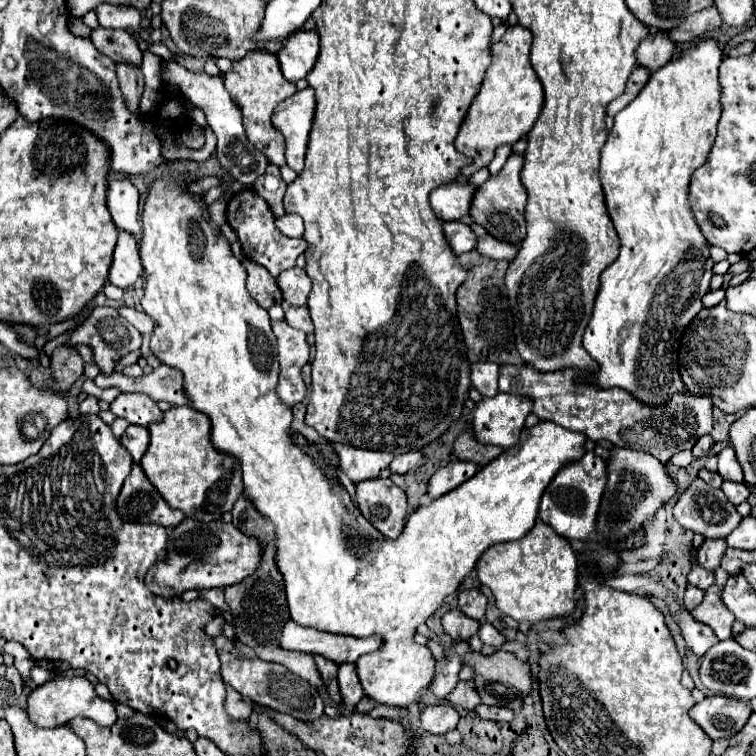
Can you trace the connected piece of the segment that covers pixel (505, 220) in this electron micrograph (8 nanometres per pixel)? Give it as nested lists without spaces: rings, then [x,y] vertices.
[[[511,154],[505,162],[503,170],[497,176],[491,176],[483,186],[479,186],[473,204],[471,216],[477,224],[481,224],[491,236],[503,242],[521,244],[525,238],[525,204],[527,204],[527,190],[519,180],[519,172],[523,168],[523,154]]]

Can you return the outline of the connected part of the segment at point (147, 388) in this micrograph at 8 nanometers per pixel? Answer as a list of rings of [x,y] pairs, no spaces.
[[[161,364],[151,374],[143,374],[139,378],[125,376],[121,372],[115,372],[113,376],[97,376],[93,380],[99,388],[111,388],[119,386],[121,392],[143,392],[151,396],[155,402],[165,400],[171,406],[185,406],[189,404],[189,398],[183,388],[183,372],[179,372],[173,366]]]

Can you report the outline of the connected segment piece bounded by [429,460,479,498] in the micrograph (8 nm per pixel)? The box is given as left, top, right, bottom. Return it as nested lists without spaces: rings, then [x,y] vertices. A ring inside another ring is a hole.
[[[451,460],[447,466],[439,468],[431,476],[431,480],[429,480],[429,496],[431,498],[439,498],[439,496],[451,492],[453,488],[457,488],[459,484],[469,480],[477,470],[479,470],[479,464]]]

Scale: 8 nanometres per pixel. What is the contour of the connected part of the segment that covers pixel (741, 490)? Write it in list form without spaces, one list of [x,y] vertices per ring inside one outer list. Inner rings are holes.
[[[723,482],[721,490],[723,490],[723,494],[727,496],[727,500],[729,500],[731,504],[735,504],[735,506],[741,504],[741,502],[745,502],[745,500],[749,498],[749,490],[745,488],[743,482]]]

